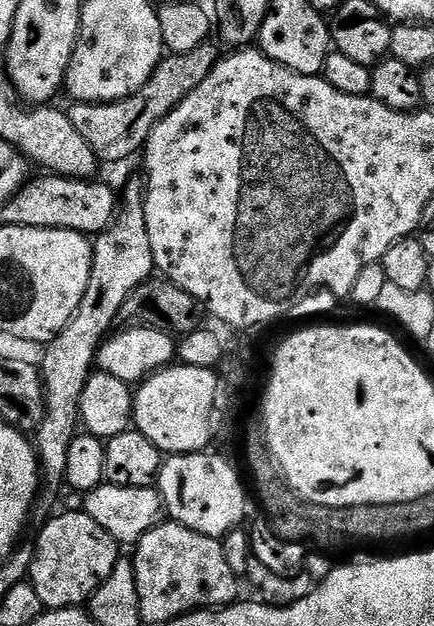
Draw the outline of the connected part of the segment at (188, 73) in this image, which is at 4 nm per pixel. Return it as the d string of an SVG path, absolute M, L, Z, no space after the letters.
M210 42L199 43L184 55L169 54L161 59L151 78L125 99L113 103L76 103L72 108L67 108L70 125L74 125L78 133L82 133L89 149L96 154L97 160L120 163L143 148L154 125L178 106L212 71L212 67L218 61L218 54L216 55L217 44Z

